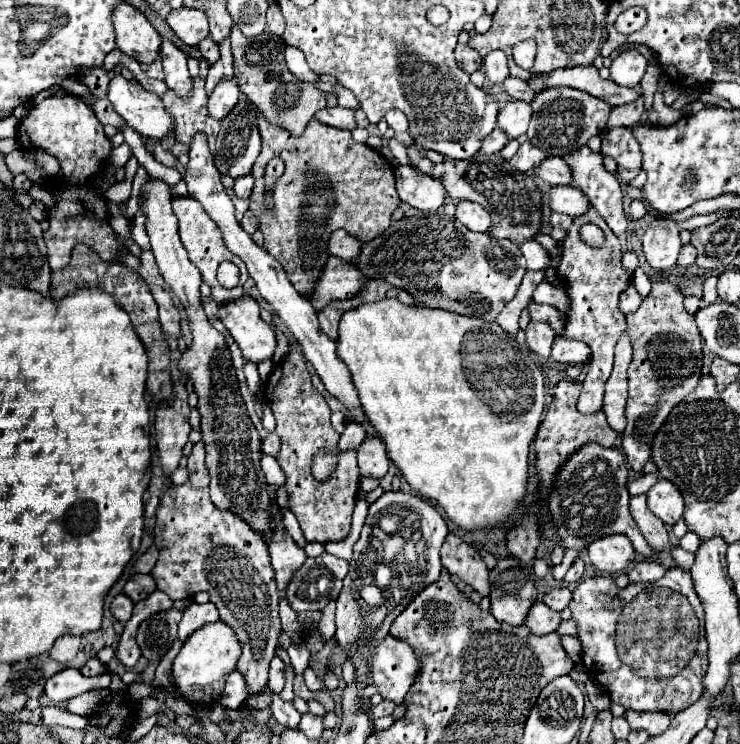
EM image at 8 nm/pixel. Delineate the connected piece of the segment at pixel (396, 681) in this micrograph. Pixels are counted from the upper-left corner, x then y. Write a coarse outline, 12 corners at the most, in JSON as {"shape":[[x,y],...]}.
{"shape":[[404,640],[374,648],[372,684],[400,704],[420,664]]}

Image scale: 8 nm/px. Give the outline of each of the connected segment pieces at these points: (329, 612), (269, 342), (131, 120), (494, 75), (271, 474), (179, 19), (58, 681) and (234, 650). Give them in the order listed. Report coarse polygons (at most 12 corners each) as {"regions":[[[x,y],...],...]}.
{"regions":[[[334,602],[322,610],[318,632],[324,642],[334,638]],[[254,296],[218,316],[248,362],[274,356],[276,334]],[[114,74],[106,98],[142,136],[162,138],[174,120],[134,78]],[[490,52],[482,70],[492,84],[500,84],[508,76],[506,54]],[[262,454],[260,466],[268,484],[282,486],[284,472],[274,456]],[[182,6],[166,22],[188,46],[210,32],[206,14]],[[76,668],[48,678],[44,694],[62,704],[82,692],[108,688],[108,674],[86,678]],[[222,620],[174,658],[176,692],[202,708],[224,694],[240,650]]]}

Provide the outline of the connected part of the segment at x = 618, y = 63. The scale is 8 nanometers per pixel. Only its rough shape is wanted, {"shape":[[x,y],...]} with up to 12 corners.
{"shape":[[622,52],[610,64],[610,78],[634,88],[646,72],[640,52]]}

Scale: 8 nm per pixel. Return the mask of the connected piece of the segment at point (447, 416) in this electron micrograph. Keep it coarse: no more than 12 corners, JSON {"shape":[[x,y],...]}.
{"shape":[[340,320],[388,458],[464,530],[524,502],[544,410],[496,322]]}

